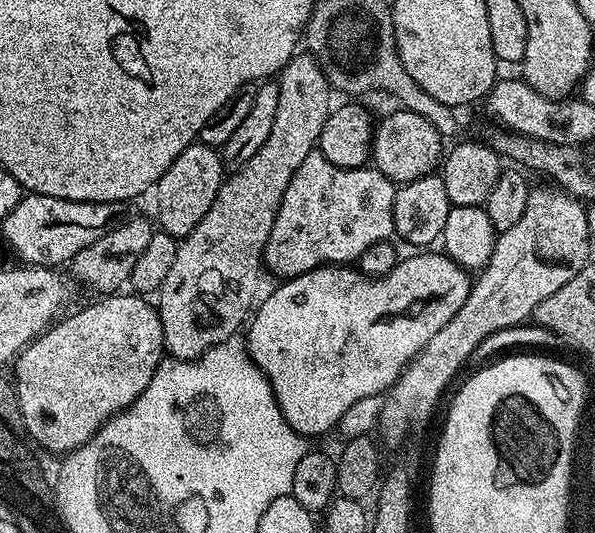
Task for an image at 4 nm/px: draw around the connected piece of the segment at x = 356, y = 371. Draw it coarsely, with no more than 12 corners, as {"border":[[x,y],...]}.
{"border":[[444,252],[316,266],[247,349],[296,434],[384,395],[463,308]]}

